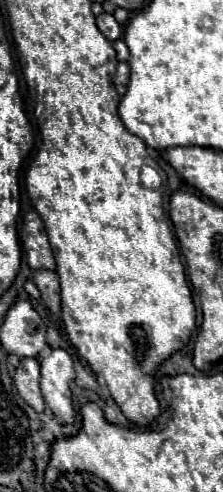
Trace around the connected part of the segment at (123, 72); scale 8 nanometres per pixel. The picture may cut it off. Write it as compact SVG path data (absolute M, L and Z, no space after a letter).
M119 62L117 72L115 72L115 78L113 78L113 84L115 84L115 88L117 88L119 96L123 96L123 94L125 94L127 82L129 82L129 66L127 66L127 62Z

